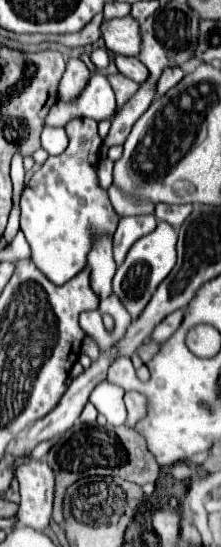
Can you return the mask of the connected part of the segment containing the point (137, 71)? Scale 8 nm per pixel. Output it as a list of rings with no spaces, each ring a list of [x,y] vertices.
[[[114,56],[114,62],[116,62],[118,70],[120,70],[126,78],[130,78],[130,80],[134,80],[134,82],[138,82],[138,84],[144,84],[144,82],[146,82],[146,76],[148,76],[146,66],[144,66],[138,58]]]

